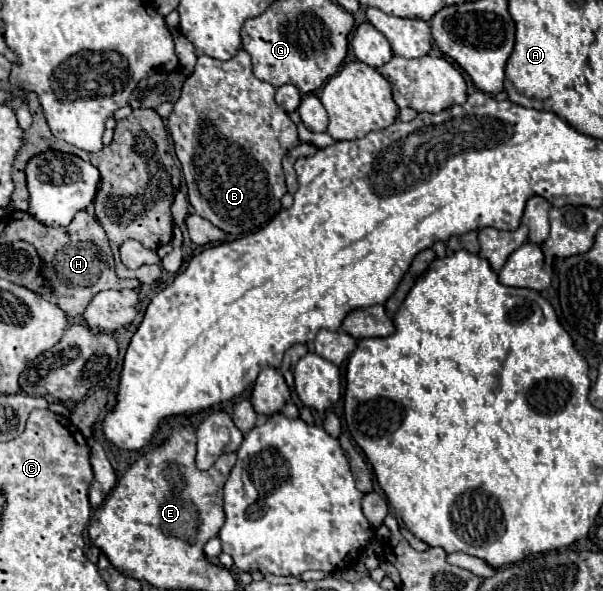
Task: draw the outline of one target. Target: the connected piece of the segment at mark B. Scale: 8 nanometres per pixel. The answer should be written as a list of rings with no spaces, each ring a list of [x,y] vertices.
[[[244,49],[228,61],[198,57],[196,71],[186,79],[182,95],[168,117],[174,151],[182,163],[184,181],[188,185],[190,205],[200,217],[228,235],[244,235],[264,227],[280,211],[280,199],[286,193],[282,159],[300,139],[288,113],[276,105],[274,91],[270,83],[260,81],[252,73],[250,55]]]

